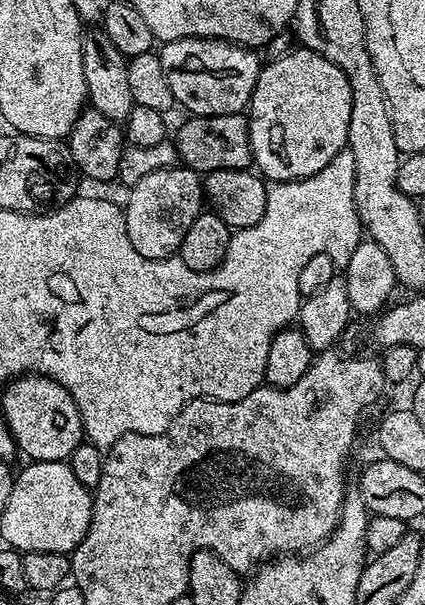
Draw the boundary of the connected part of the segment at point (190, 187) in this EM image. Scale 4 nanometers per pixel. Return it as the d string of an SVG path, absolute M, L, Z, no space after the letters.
M178 165L147 173L143 181L128 188L129 200L123 210L127 221L127 237L135 245L135 253L148 259L167 259L181 250L181 242L191 229L191 221L203 214L203 179L190 167Z

